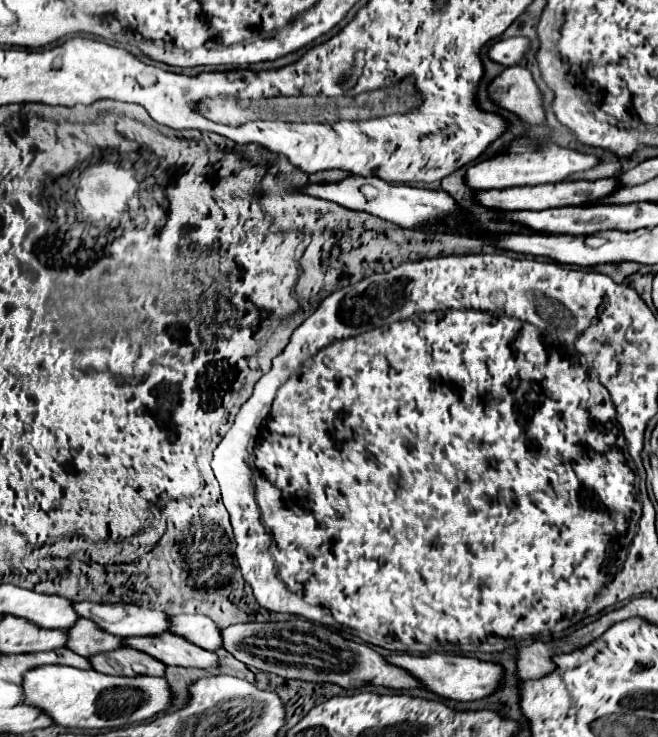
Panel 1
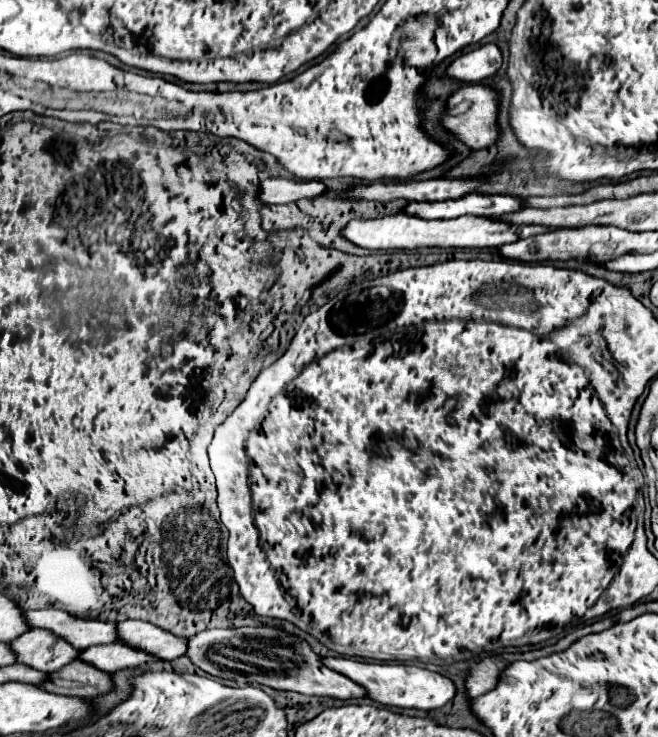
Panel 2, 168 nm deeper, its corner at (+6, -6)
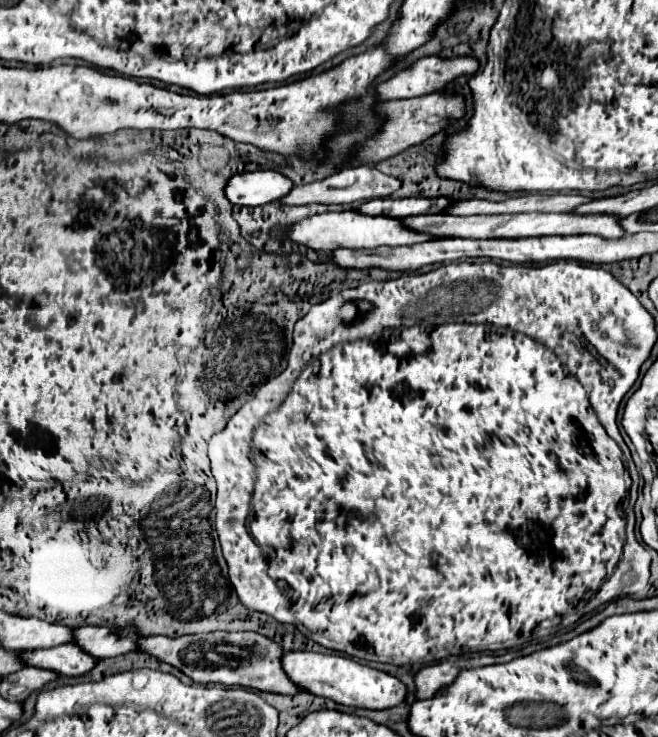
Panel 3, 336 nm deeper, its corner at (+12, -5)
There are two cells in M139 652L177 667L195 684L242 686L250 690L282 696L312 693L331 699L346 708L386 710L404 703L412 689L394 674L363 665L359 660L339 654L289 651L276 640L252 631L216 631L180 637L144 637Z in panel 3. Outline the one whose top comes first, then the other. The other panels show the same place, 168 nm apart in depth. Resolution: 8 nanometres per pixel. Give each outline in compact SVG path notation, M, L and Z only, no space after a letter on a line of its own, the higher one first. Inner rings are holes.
M216 631L187 634L180 637L144 637L139 640L139 652L177 667L195 684L242 686L250 690L270 692L282 696L299 695L307 688L289 679L284 671L283 657L289 653L276 640L252 631Z
M289 651L283 657L283 666L289 679L293 679L296 684L307 688L308 693L331 699L338 705L345 705L346 708L357 707L368 710L395 708L404 703L408 695L413 692L394 674L363 665L359 660L345 655Z

